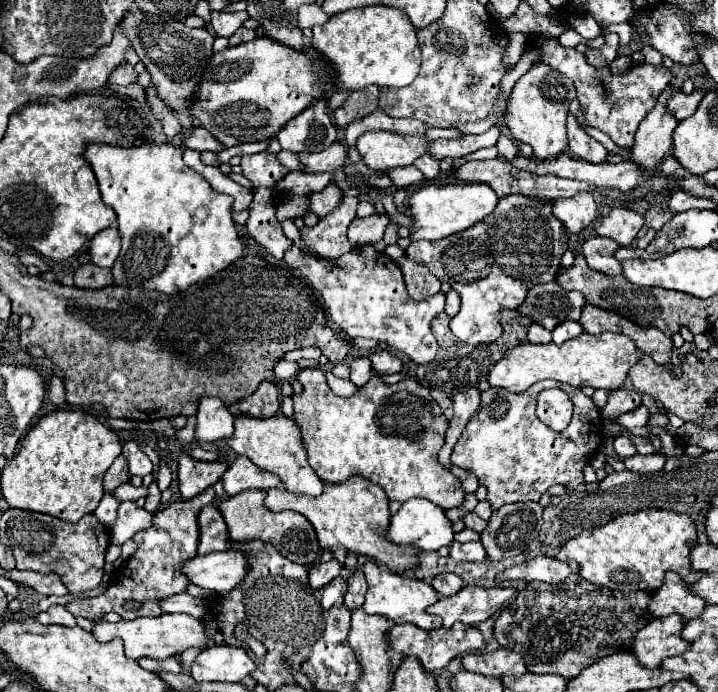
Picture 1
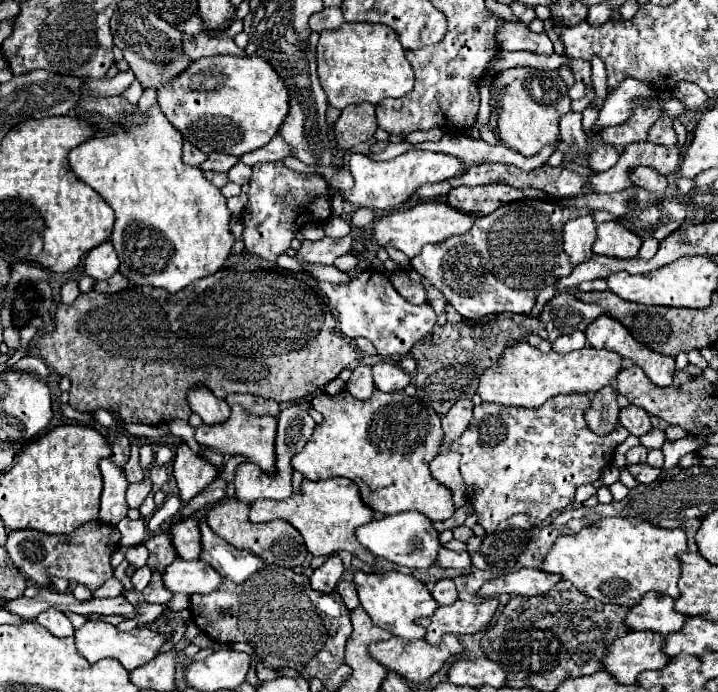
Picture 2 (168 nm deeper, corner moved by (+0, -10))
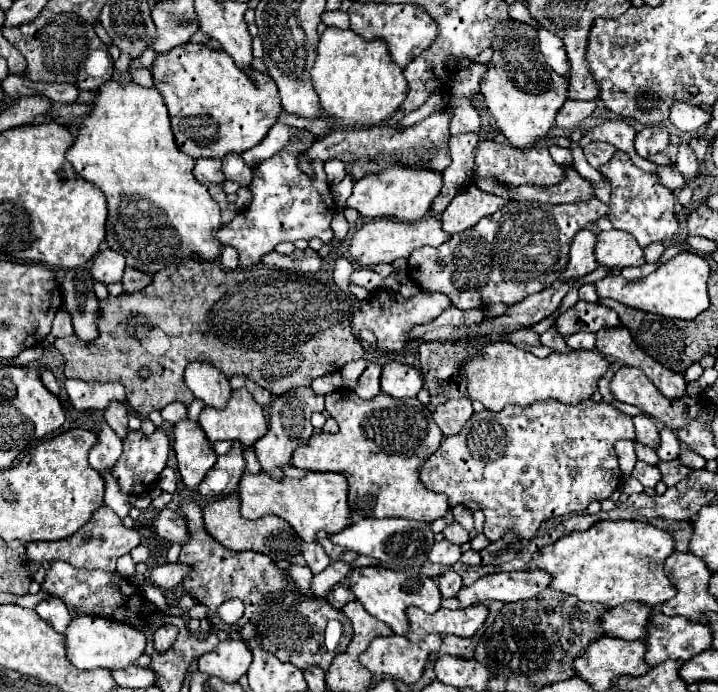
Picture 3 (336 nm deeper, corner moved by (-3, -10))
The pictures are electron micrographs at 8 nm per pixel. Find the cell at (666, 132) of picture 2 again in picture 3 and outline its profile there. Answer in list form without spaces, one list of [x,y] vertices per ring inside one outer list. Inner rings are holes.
[[[665,124],[645,126],[635,136],[635,150],[641,158],[657,154],[669,146],[669,130]]]

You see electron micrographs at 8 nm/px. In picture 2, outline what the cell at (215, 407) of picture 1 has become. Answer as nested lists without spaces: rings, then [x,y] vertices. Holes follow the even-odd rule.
[[[192,388],[188,394],[188,404],[206,424],[224,422],[230,416],[230,406],[226,400],[216,398],[212,392],[208,392],[208,388]]]

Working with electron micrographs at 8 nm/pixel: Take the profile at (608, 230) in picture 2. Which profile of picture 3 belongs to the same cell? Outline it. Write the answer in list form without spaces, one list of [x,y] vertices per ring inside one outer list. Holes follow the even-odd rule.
[[[623,230],[599,232],[595,256],[597,256],[597,262],[607,268],[625,268],[625,266],[645,264],[643,250],[633,240],[633,236]]]

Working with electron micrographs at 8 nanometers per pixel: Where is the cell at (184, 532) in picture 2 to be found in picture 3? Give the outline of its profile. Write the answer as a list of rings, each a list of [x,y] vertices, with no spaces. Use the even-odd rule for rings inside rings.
[[[163,508],[163,510],[157,514],[157,518],[155,518],[151,530],[153,530],[159,538],[167,540],[169,544],[181,544],[181,546],[185,546],[187,540],[189,540],[187,522],[185,522],[185,518],[183,518],[183,514],[181,514],[179,510]]]

